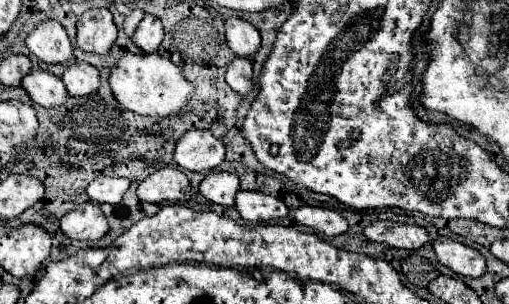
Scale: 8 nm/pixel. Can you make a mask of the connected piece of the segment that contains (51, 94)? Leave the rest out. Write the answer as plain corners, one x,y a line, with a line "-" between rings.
30,69
30,73
22,79
22,87
32,97
32,101
42,107
56,107
68,99
62,79
46,69

